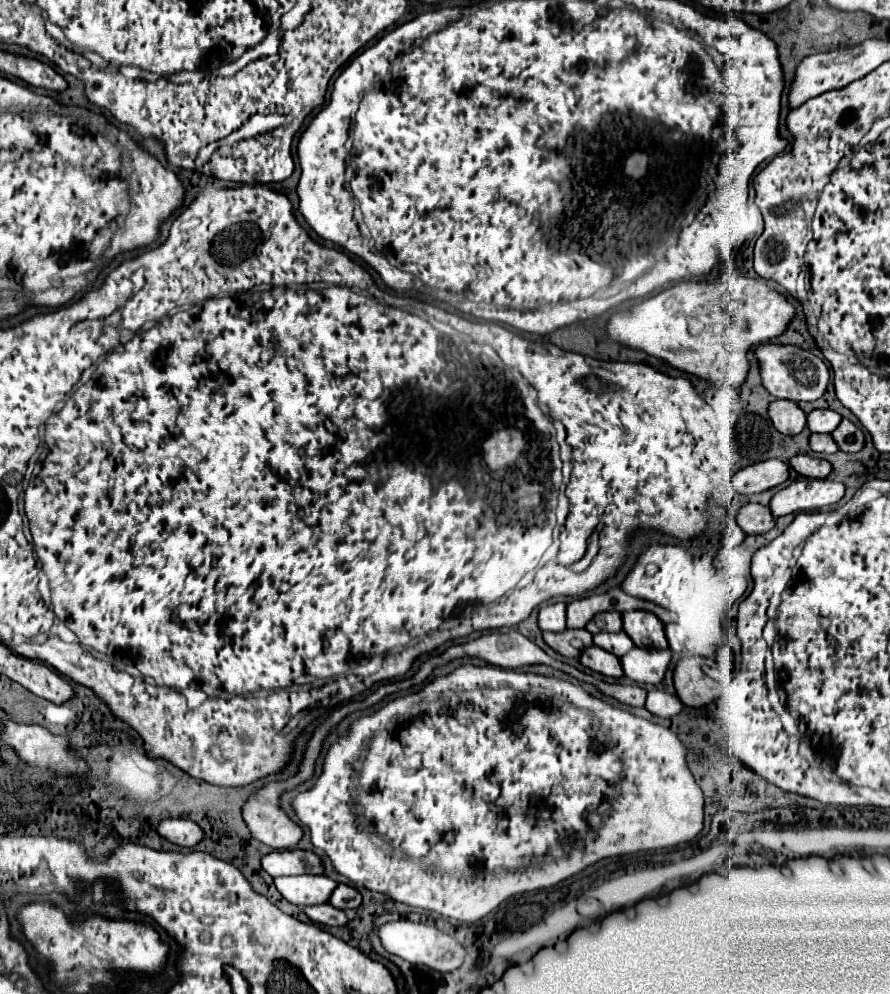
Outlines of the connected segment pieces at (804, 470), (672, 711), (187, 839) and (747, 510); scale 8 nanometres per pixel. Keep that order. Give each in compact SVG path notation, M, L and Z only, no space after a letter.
M799 454L799 456L793 456L789 460L789 466L805 476L805 478L827 478L829 472L831 472L831 464L827 460L819 460L819 458L811 458L807 454Z
M651 688L647 692L647 704L645 708L653 714L653 716L659 716L659 718L673 718L681 712L683 704L677 696L673 694L667 694L663 690L657 690L657 688Z
M185 818L163 820L159 824L157 832L163 838L171 840L173 844L179 844L179 846L185 846L185 848L193 848L193 846L197 846L203 840L203 830L195 822L185 820Z
M747 504L739 510L737 524L745 534L765 534L775 526L775 518L767 506Z

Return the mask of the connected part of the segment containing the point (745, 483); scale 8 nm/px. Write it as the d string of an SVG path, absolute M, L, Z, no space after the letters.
M765 460L739 470L733 476L733 488L739 494L757 494L783 484L789 478L789 466L783 460Z

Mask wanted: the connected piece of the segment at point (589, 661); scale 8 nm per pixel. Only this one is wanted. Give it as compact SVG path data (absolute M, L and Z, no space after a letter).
M599 646L587 648L587 652L581 652L581 664L593 672L599 672L609 678L621 678L623 668L617 656L611 656L605 650L599 650Z

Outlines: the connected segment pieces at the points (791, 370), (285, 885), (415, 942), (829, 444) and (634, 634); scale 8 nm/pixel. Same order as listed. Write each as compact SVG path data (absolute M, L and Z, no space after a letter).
M761 344L755 350L755 356L761 364L763 386L775 398L785 398L793 402L813 402L821 398L829 384L829 368L827 364L811 354L809 350L801 350L797 346L779 346L779 344Z
M303 874L303 876L275 878L275 886L291 904L315 906L315 904L325 904L329 900L337 882L327 876Z
M409 920L389 922L389 924L379 928L379 938L381 938L387 952L391 952L391 954L395 954L395 956L399 956L411 964L425 964L425 966L439 970L439 972L457 970L465 960L465 948L459 944L459 940L437 930L435 926L415 924Z
M811 434L811 450L813 452L825 452L825 454L833 454L837 452L837 444L831 438L831 434Z
M627 612L623 614L623 630L637 648L653 648L653 650L669 648L665 638L665 626L655 614Z

